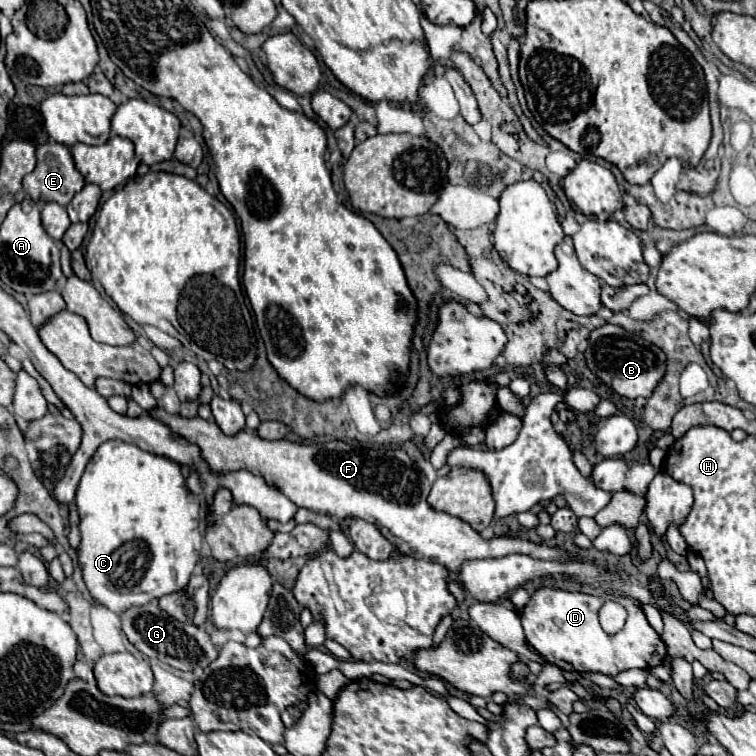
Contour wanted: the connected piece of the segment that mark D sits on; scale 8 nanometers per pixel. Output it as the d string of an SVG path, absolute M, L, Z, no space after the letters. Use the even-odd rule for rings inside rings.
M538 588L528 604L520 612L522 626L528 642L540 652L548 664L554 664L562 670L574 672L598 672L606 676L616 676L632 668L654 668L664 662L668 656L666 644L660 634L648 624L642 604L628 596L592 596L584 592L568 592L560 588ZM606 600L620 602L626 612L626 624L616 634L606 634L598 622L598 610Z

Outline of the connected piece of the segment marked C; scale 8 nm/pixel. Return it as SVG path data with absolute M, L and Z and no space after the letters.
M108 440L100 444L90 458L76 488L74 504L80 514L78 528L82 534L78 562L84 582L96 602L116 614L122 614L126 608L148 604L152 598L178 592L188 584L196 562L200 560L204 542L200 530L202 506L198 496L186 490L178 462L166 456L150 454L122 440Z

